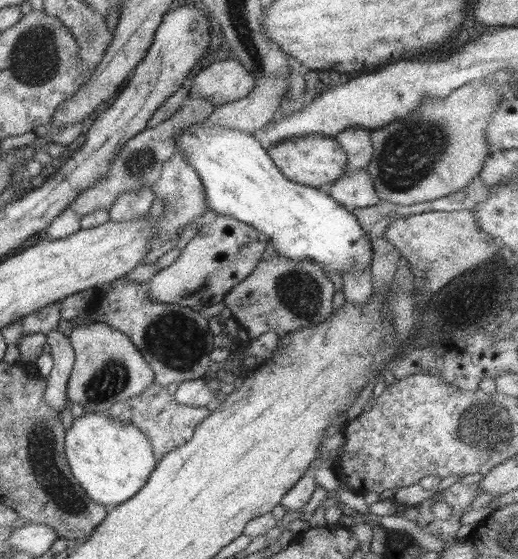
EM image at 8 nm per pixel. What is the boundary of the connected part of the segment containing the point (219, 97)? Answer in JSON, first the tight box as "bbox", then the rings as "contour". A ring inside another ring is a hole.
{"bbox":[186,58,256,107],"contour":[[[235,58],[210,63],[200,69],[192,80],[186,100],[205,98],[214,107],[247,96],[256,82]]]}

